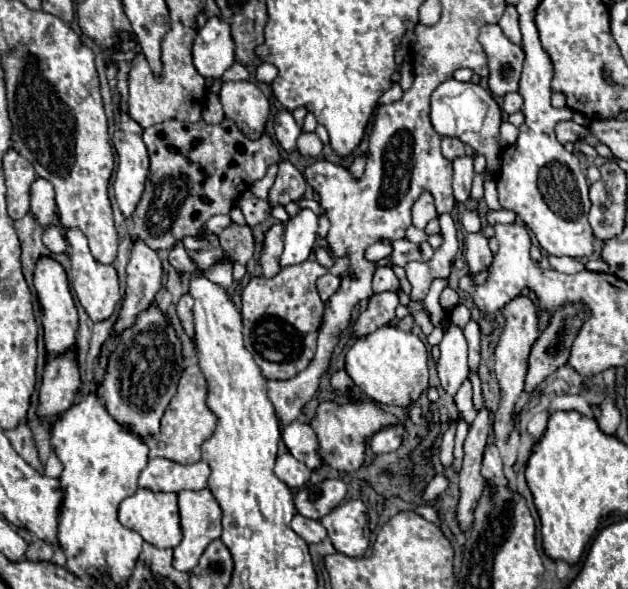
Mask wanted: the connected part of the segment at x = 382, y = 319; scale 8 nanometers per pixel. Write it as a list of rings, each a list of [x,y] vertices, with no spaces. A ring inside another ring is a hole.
[[[394,292],[374,294],[370,298],[368,308],[358,316],[354,324],[354,336],[366,336],[384,324],[390,324],[396,318],[394,316],[396,306],[398,306],[398,296]]]

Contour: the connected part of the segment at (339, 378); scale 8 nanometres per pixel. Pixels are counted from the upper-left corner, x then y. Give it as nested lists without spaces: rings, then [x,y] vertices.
[[[340,370],[340,372],[336,372],[336,374],[332,376],[332,386],[334,386],[336,390],[346,390],[346,388],[352,386],[352,380],[350,380],[350,376],[348,376],[344,370]]]

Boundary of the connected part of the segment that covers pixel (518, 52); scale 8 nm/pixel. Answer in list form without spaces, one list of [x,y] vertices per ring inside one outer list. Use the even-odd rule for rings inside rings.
[[[486,24],[480,32],[480,44],[490,60],[488,88],[494,96],[504,96],[518,90],[518,80],[522,72],[524,52],[520,46],[512,44],[498,24]]]

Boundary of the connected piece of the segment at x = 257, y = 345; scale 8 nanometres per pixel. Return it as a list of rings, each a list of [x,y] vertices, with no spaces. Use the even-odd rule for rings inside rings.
[[[306,260],[282,268],[274,278],[252,278],[242,290],[244,346],[268,380],[290,380],[312,362],[324,314],[324,302],[316,292],[316,280],[322,274],[328,274],[328,268]]]

